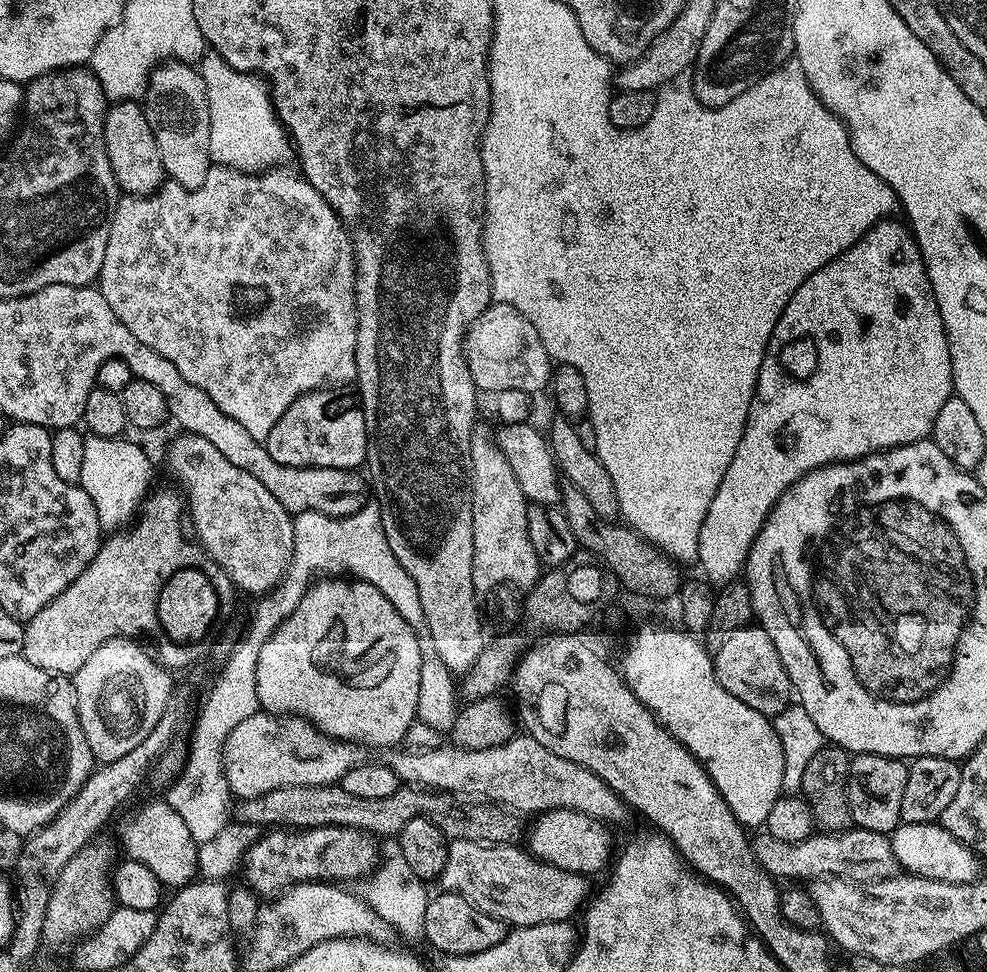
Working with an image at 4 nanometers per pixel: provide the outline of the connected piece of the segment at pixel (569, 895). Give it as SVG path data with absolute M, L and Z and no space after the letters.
M454 840L449 843L446 854L446 864L440 874L439 887L445 892L459 892L478 910L498 918L505 926L521 928L534 926L542 922L573 919L572 915L579 913L589 899L589 877L580 875L579 872L563 872L549 864L537 862L523 847L511 844L479 844Z

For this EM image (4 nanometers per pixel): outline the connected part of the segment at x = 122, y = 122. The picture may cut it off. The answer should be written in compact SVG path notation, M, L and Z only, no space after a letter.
M118 100L109 103L108 112L104 115L104 141L106 154L110 158L110 170L114 170L116 185L121 193L130 196L149 196L165 183L166 173L162 166L162 154L158 154L158 142L154 142L154 130L150 130L150 122L146 122L144 109L136 100Z

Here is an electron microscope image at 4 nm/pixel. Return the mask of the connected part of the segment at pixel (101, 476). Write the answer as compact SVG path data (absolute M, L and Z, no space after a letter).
M91 434L85 435L82 457L82 478L80 487L90 494L90 502L94 502L94 510L98 510L98 522L105 533L111 534L132 523L139 513L140 505L144 503L144 497L153 487L152 460L129 438L102 438Z

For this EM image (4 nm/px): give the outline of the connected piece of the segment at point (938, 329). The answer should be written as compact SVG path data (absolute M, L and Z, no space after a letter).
M885 218L876 223L854 246L850 246L842 254L838 254L822 270L810 274L798 290L790 298L786 310L778 318L774 326L774 334L766 346L766 354L762 358L762 366L756 379L756 393L752 395L752 405L748 411L748 421L744 427L742 438L738 442L738 450L722 474L722 482L714 494L714 502L710 502L710 510L706 510L706 518L702 522L702 530L698 534L698 554L696 560L702 571L703 579L713 586L731 584L741 575L747 565L748 555L752 549L754 538L762 530L770 510L778 502L778 498L791 484L798 482L808 472L827 464L842 464L845 460L861 460L875 452L885 452L887 448L897 448L913 444L931 437L934 418L938 418L938 410L953 395L952 367L950 366L950 346L944 333L942 314L936 305L936 299L930 286L930 278L926 274L924 259L920 247L912 237L912 229L907 223L896 218Z

